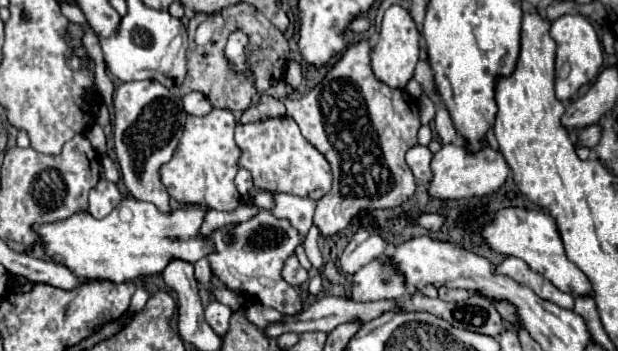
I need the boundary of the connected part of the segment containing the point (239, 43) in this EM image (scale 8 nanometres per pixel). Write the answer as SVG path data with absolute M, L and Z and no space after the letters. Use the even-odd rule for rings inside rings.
M234 31L228 37L228 45L226 45L224 53L226 53L226 57L230 57L234 61L238 73L244 73L246 77L252 79L252 73L248 71L248 65L246 65L246 53L244 53L246 45L248 45L248 37L242 31Z

